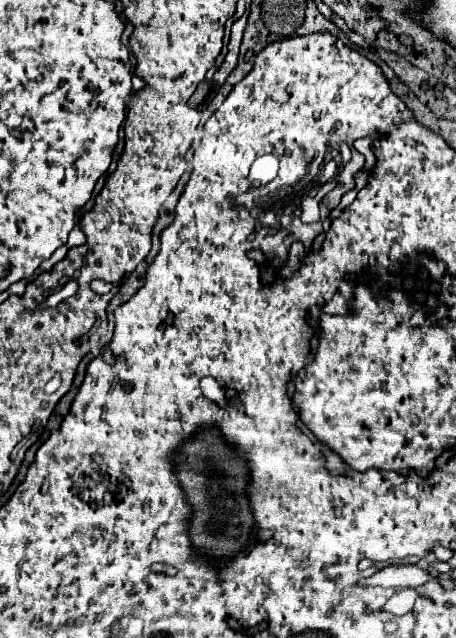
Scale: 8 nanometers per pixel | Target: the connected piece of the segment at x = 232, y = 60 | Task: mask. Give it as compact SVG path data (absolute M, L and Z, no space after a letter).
M238 42L236 43L236 46L229 44L228 53L224 59L224 62L214 74L214 79L216 80L216 82L218 82L218 86L222 85L226 81L227 77L238 63L240 45L238 45Z

